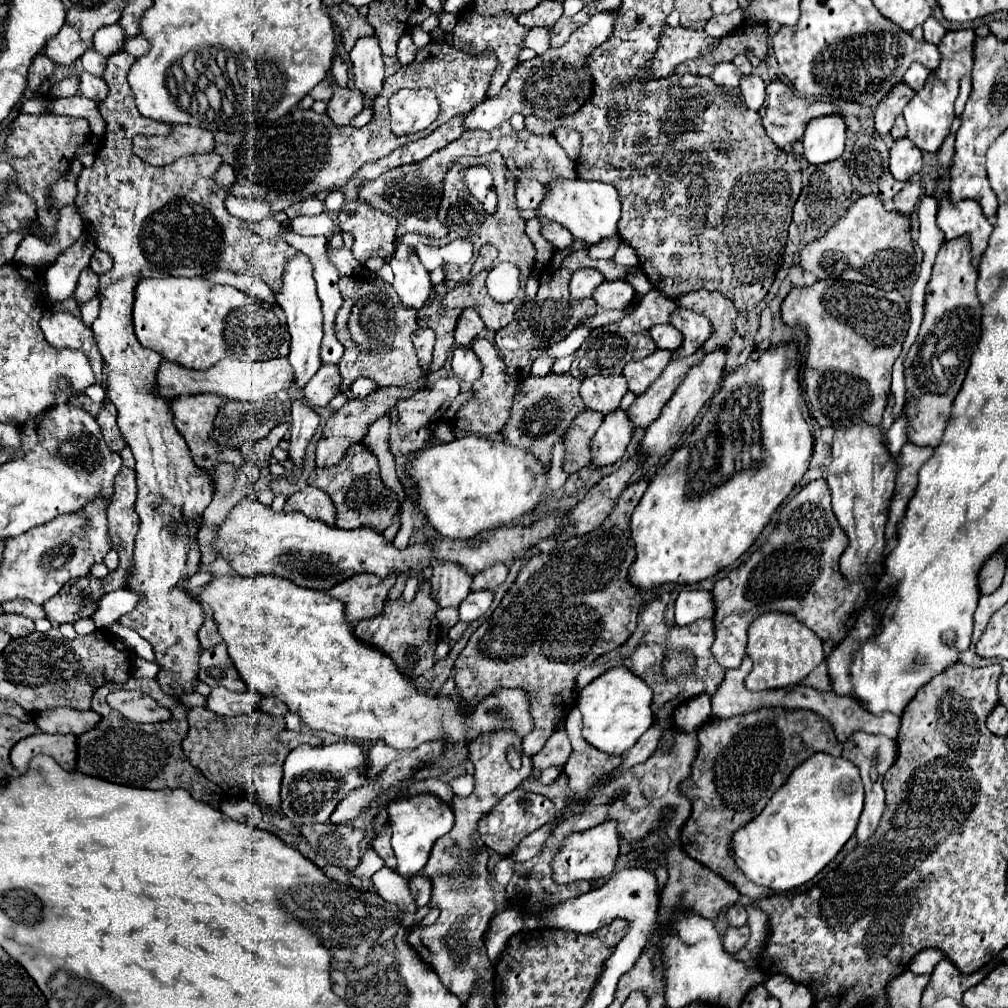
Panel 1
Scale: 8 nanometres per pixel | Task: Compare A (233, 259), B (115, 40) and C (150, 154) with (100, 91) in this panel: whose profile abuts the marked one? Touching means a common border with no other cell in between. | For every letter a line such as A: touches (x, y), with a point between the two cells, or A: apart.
A: touches (107, 90)
B: apart
C: apart

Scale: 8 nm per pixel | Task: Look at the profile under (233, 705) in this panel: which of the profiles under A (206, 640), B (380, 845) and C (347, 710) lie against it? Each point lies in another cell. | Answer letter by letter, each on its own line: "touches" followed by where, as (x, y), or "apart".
A: apart
B: apart
C: touches (256, 691)

